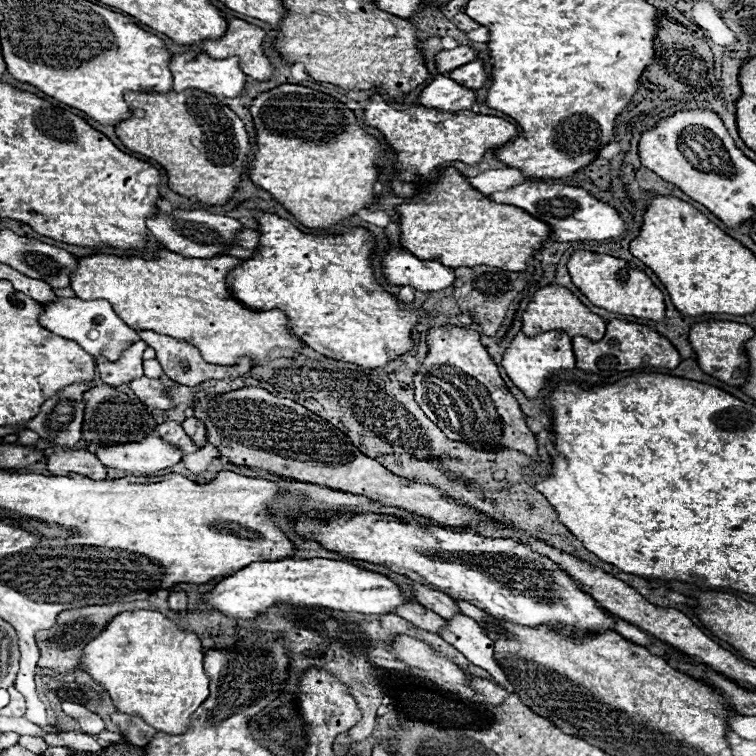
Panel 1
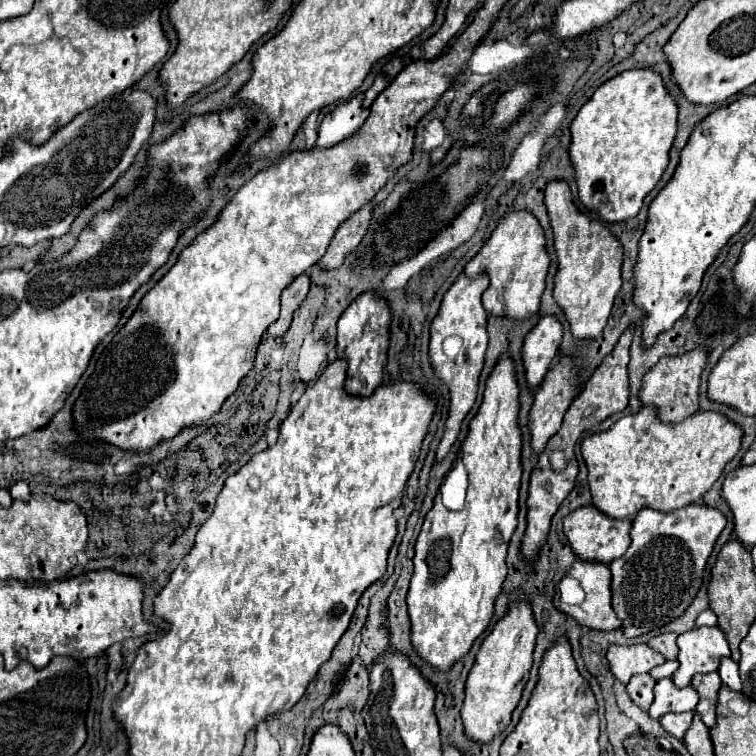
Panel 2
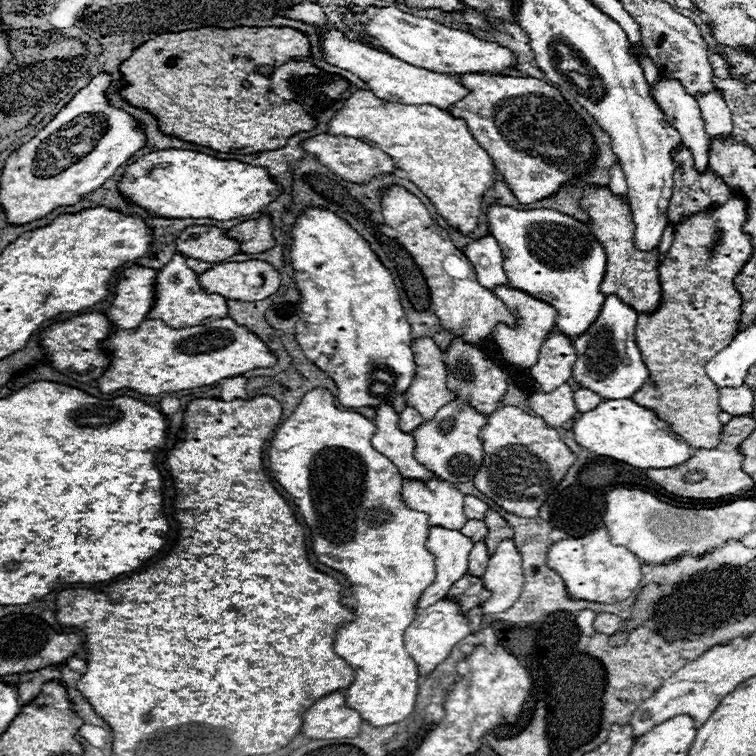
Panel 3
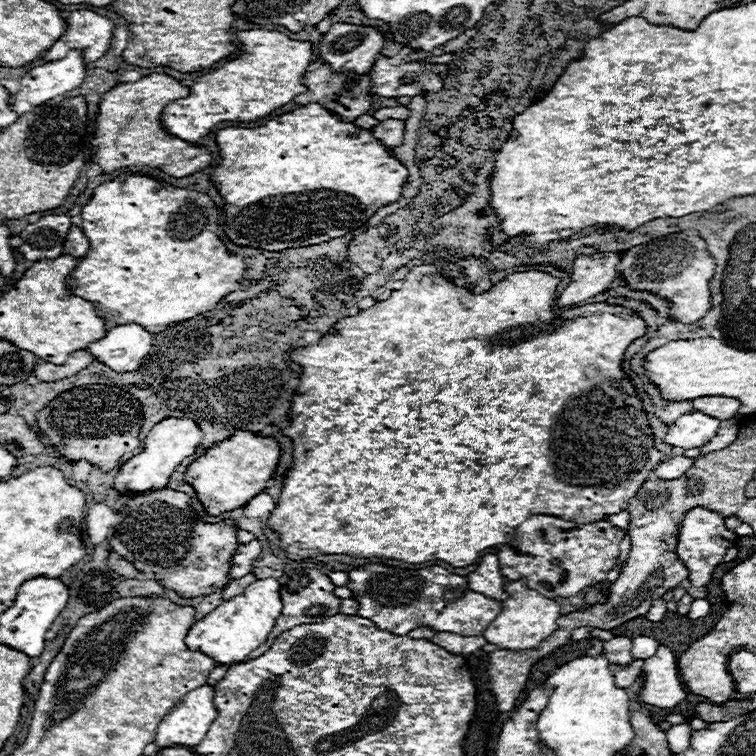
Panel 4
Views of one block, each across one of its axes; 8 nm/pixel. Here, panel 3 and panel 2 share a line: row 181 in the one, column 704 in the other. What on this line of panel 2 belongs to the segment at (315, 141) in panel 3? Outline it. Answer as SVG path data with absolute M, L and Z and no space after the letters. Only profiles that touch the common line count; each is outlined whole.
M702 346L678 354L678 356L666 356L644 376L642 390L640 390L640 400L644 406L656 406L658 416L668 422L680 422L694 412L698 412L698 396L700 396L700 376L702 370L706 368L710 352Z

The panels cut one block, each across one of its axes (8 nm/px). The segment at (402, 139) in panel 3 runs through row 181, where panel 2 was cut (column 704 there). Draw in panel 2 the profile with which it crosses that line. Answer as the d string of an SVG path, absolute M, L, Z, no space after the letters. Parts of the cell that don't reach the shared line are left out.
M644 406L640 412L614 422L610 430L592 434L582 442L582 456L588 466L592 504L610 518L634 518L644 506L670 512L686 504L700 502L706 490L710 490L712 484L720 478L724 466L738 454L742 436L742 428L720 412L700 410L678 424L668 424L654 414L652 406Z

